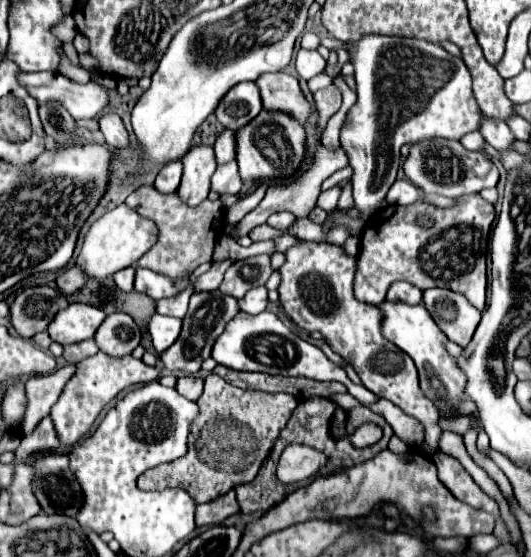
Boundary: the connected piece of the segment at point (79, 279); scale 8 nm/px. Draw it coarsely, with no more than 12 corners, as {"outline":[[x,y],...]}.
{"outline":[[79,266],[59,274],[61,296],[77,292],[85,282]]}

